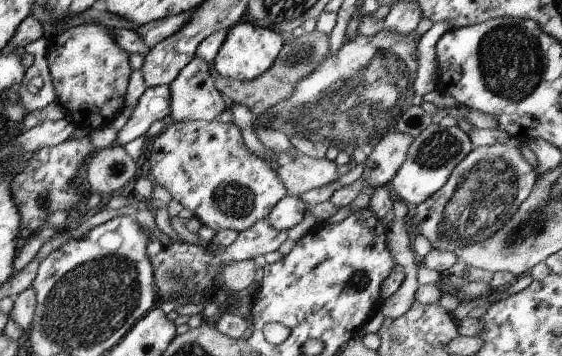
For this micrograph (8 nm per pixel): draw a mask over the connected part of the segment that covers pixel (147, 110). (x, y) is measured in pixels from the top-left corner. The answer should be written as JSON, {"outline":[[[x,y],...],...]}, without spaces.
{"outline":[[[168,85],[145,89],[134,105],[127,123],[118,132],[107,134],[106,142],[123,147],[143,135],[152,122],[170,115],[169,100]]]}

